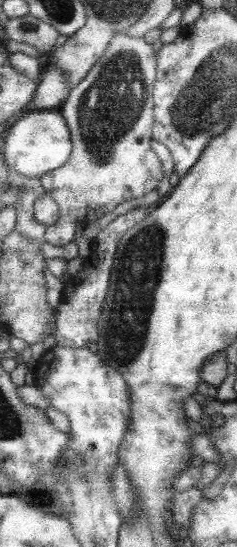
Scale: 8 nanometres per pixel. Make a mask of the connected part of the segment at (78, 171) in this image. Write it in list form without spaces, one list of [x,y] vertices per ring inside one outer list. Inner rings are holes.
[[[116,33],[101,53],[88,75],[69,91],[66,99],[58,106],[72,137],[72,152],[60,168],[45,173],[40,178],[44,194],[57,202],[57,220],[45,226],[43,242],[54,247],[63,247],[74,239],[76,227],[85,228],[96,219],[112,212],[116,205],[129,199],[142,197],[152,191],[163,178],[161,163],[151,150],[151,125],[153,103],[150,91],[155,80],[155,51],[144,39],[130,39],[124,33]]]

